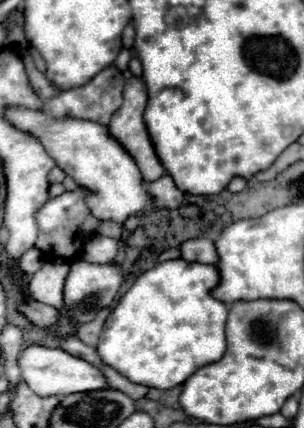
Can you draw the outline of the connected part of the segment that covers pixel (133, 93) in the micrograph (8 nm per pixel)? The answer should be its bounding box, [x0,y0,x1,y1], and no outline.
[108,76,166,182]

